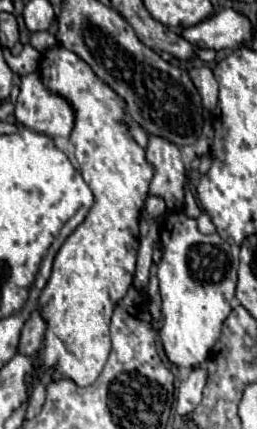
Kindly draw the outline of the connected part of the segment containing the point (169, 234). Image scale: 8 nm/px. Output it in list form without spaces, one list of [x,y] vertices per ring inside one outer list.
[[[173,212],[165,220],[161,228],[161,248],[163,258],[157,266],[157,280],[159,280],[159,292],[163,300],[163,328],[161,328],[161,344],[177,368],[193,370],[193,366],[201,366],[211,348],[215,346],[217,338],[221,336],[221,326],[225,318],[231,314],[231,300],[235,298],[235,284],[237,284],[237,268],[231,266],[231,246],[221,240],[217,234],[201,234],[197,230],[197,222],[187,218],[183,212]]]

